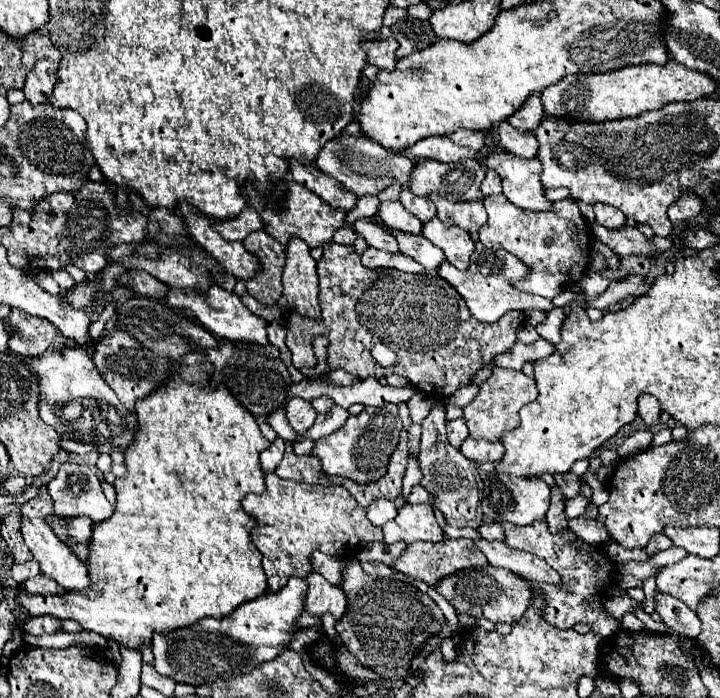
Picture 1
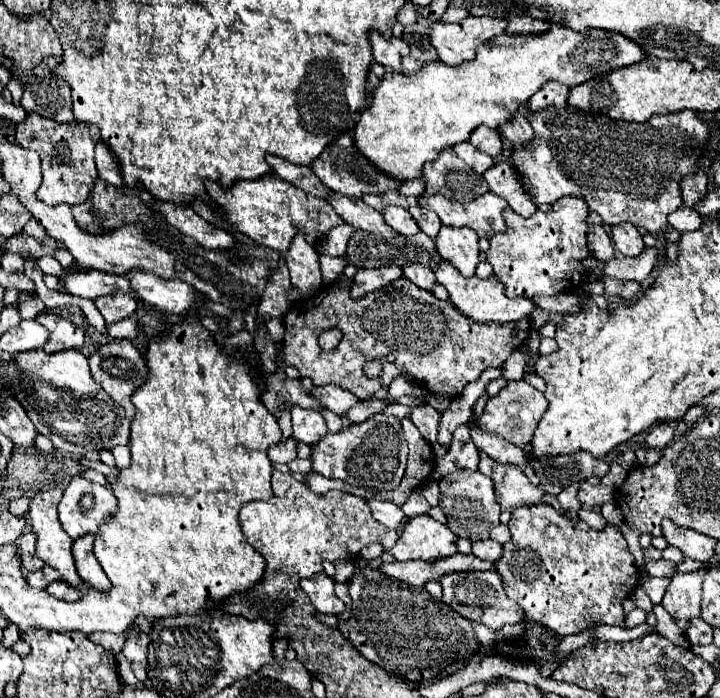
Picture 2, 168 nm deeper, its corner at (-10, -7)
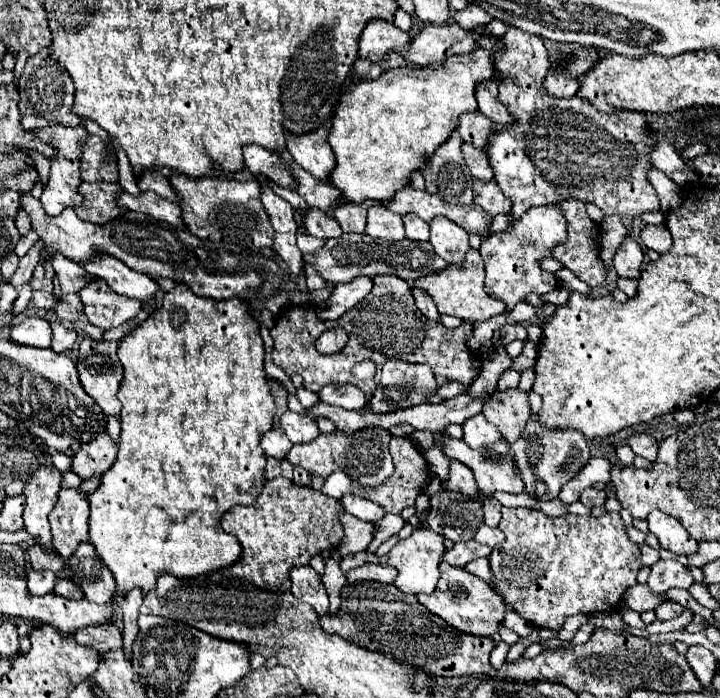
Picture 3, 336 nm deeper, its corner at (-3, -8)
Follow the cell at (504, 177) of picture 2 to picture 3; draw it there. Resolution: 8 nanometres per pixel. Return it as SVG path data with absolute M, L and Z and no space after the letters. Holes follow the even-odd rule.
M473 179L473 195L475 195L475 205L481 205L489 215L509 213L511 201L501 193L495 181L481 183L479 179Z

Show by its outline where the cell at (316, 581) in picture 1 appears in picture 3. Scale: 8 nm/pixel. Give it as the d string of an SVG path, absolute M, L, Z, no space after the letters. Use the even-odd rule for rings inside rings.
M295 567L289 571L291 577L291 593L309 603L317 615L325 615L329 611L329 597L321 583L321 575L311 567Z

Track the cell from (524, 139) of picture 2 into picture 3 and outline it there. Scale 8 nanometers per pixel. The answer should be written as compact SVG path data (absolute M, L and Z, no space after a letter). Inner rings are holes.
M489 79L489 81L481 81L475 87L475 97L477 97L477 107L483 115L487 115L491 121L499 123L499 125L509 125L509 111L505 111L505 107L501 105L499 97L497 97L497 81Z

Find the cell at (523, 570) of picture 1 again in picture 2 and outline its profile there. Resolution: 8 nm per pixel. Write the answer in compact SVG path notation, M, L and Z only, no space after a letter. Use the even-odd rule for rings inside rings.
M478 540L472 544L472 554L482 558L482 560L490 560L490 562L498 562L502 556L502 546L498 542L488 540Z

